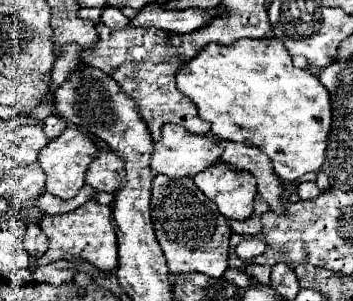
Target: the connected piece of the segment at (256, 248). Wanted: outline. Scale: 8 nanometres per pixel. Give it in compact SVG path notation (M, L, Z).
M244 238L238 246L236 246L236 256L240 260L246 262L246 266L254 264L254 258L264 254L268 248L266 248L266 242L258 240L258 238Z

